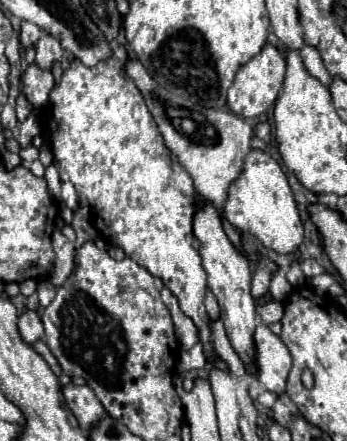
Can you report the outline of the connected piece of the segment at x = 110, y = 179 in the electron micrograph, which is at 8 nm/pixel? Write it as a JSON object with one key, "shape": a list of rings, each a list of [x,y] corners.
{"shape":[[[114,43],[112,55],[94,67],[84,67],[80,59],[72,59],[64,69],[60,83],[56,83],[50,91],[50,111],[58,123],[56,135],[52,137],[54,167],[60,173],[60,181],[74,185],[78,193],[78,205],[92,207],[104,221],[110,231],[112,245],[120,247],[140,267],[162,279],[162,283],[172,291],[184,315],[194,321],[208,363],[214,363],[218,355],[210,339],[210,317],[204,309],[204,295],[208,291],[206,273],[202,269],[198,249],[192,247],[192,219],[196,211],[206,205],[206,201],[196,193],[190,173],[178,163],[176,155],[164,143],[160,153],[160,131],[154,123],[154,117],[148,111],[136,83],[122,73],[128,59],[128,49]]]}

